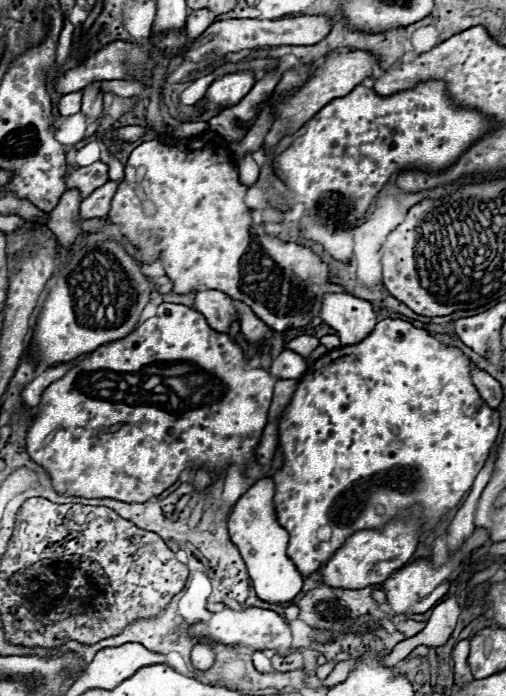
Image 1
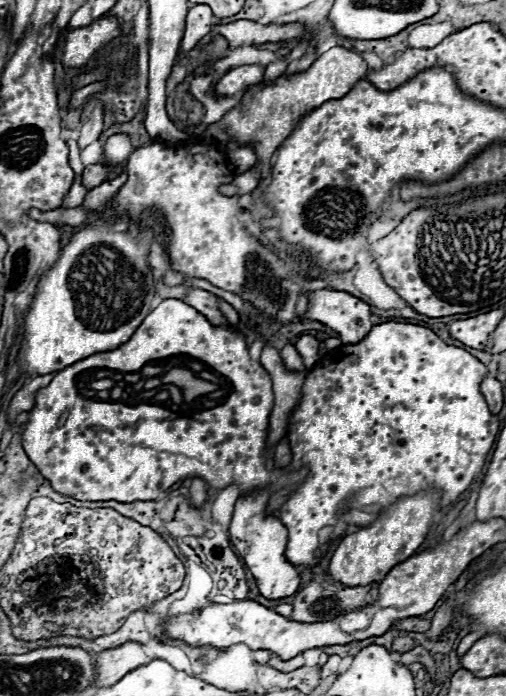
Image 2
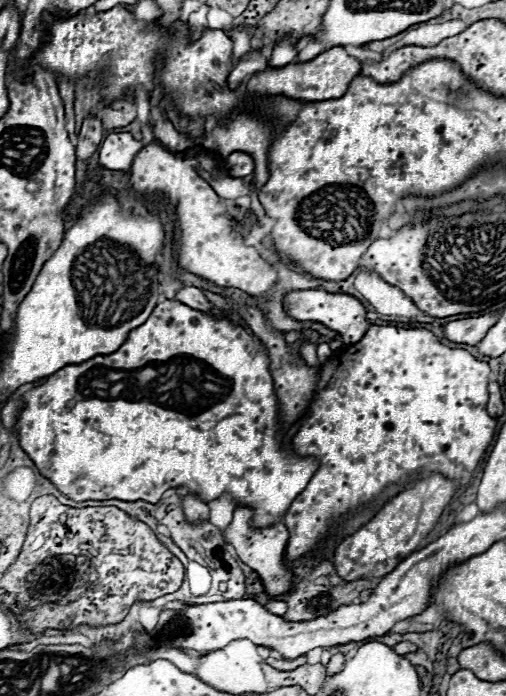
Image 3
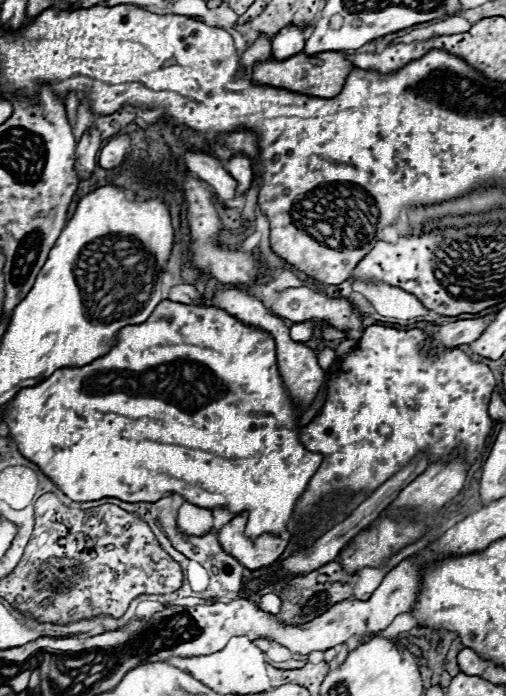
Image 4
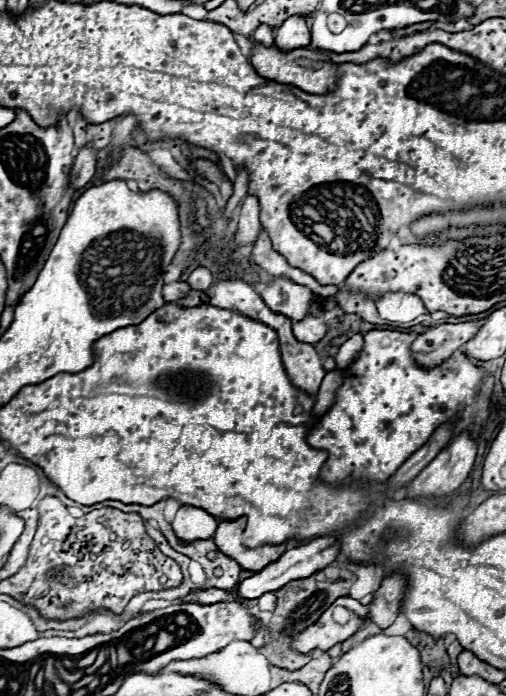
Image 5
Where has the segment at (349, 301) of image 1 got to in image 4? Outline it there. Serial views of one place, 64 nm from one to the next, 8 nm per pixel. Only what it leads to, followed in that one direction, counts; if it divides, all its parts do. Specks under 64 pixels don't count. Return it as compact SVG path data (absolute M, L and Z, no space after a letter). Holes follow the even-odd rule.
M306 286L280 290L276 296L276 302L272 304L272 310L278 316L288 318L292 322L304 322L312 318L324 320L338 330L346 330L348 338L354 338L354 340L358 340L364 332L360 314L352 308L350 302L328 298L326 294L314 292Z

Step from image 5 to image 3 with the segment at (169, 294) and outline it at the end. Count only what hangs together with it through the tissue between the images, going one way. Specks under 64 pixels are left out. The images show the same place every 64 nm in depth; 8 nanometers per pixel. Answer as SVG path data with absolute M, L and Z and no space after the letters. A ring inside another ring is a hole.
M184 286L176 292L174 300L190 306L190 308L196 308L196 310L202 310L202 312L212 312L212 304L208 302L208 298L204 296L204 292L196 286Z

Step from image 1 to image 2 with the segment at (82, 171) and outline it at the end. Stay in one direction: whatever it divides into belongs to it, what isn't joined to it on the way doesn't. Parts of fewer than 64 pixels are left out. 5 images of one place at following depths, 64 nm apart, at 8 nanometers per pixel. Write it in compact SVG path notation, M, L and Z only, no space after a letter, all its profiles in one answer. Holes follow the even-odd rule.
M92 164L92 166L86 166L84 170L84 176L82 176L82 184L92 190L96 186L100 186L104 182L104 176L106 176L108 168L104 164Z

